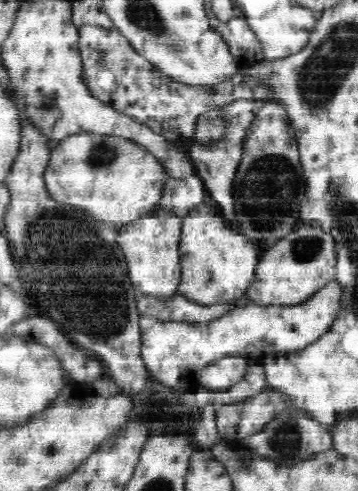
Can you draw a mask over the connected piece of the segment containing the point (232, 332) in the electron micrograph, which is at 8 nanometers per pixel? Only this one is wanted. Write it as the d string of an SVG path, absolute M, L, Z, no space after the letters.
M336 280L318 290L304 303L281 306L260 306L253 303L237 307L216 320L204 323L187 323L176 321L151 321L145 322L142 333L141 357L148 369L150 377L169 386L170 388L186 388L194 384L195 376L208 364L226 356L246 356L250 360L262 360L266 354L278 351L303 350L311 343L317 342L320 336L334 324L342 308L342 286Z

